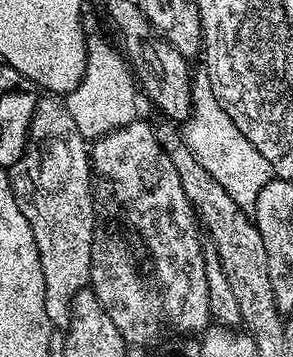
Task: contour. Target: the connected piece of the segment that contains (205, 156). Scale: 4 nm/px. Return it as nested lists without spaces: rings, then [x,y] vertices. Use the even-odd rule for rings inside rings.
[[[194,66],[191,74],[193,109],[183,123],[183,138],[187,149],[191,149],[199,165],[203,165],[203,169],[207,169],[207,173],[211,173],[211,177],[215,177],[215,181],[219,181],[219,185],[227,189],[235,205],[251,209],[263,185],[267,185],[269,180],[274,178],[271,165],[267,157],[263,157],[263,153],[259,153],[259,149],[255,149],[255,145],[251,145],[251,141],[247,141],[243,133],[239,133],[239,125],[235,125],[235,121],[227,117],[227,109],[219,105],[219,97],[215,97],[215,89],[211,89],[211,77],[205,66]]]

